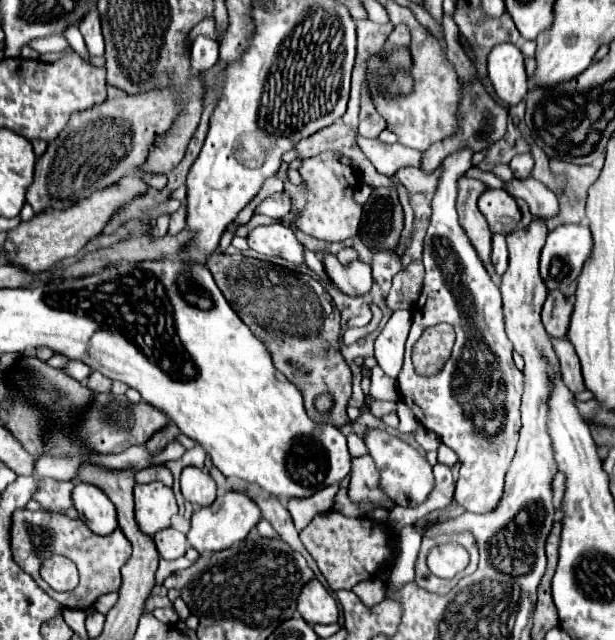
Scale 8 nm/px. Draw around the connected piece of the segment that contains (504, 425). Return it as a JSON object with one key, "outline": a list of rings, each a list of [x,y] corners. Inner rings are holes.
{"outline":[[[461,148],[453,154],[449,154],[441,162],[441,176],[437,182],[437,190],[431,202],[433,216],[431,224],[425,234],[423,242],[423,266],[425,266],[425,286],[421,290],[421,296],[417,304],[413,306],[413,326],[407,338],[405,346],[405,364],[401,370],[399,382],[399,394],[401,400],[411,408],[415,418],[431,432],[439,434],[441,442],[453,448],[461,460],[457,490],[455,490],[455,502],[465,508],[465,512],[473,514],[489,514],[497,508],[503,492],[505,492],[505,476],[509,470],[509,462],[515,456],[515,446],[519,438],[521,428],[521,392],[523,392],[523,372],[517,370],[513,362],[513,346],[511,340],[505,334],[505,316],[503,316],[503,302],[501,292],[491,280],[491,276],[485,272],[481,260],[477,260],[477,254],[473,252],[473,246],[469,244],[469,238],[465,238],[463,228],[457,222],[457,180],[473,166],[471,164],[473,150]],[[439,322],[447,322],[455,328],[457,340],[453,346],[451,358],[445,362],[445,366],[431,376],[421,376],[415,372],[411,364],[411,348],[421,338],[423,330],[427,326],[435,326]]]}

